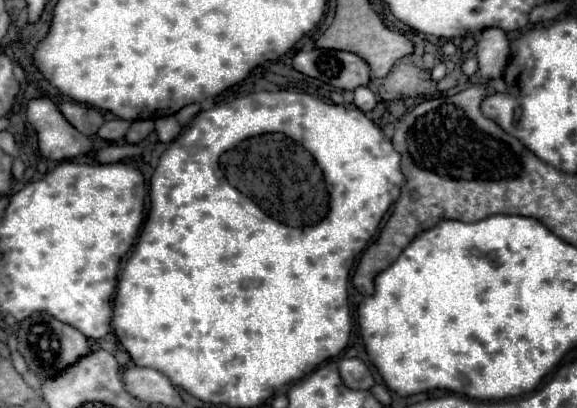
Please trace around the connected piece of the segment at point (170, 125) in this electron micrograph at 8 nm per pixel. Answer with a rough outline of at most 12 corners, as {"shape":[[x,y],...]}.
{"shape":[[175,117],[155,121],[161,143],[171,143],[181,127]]}

